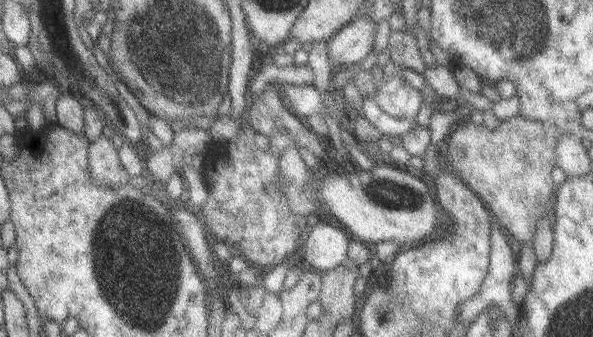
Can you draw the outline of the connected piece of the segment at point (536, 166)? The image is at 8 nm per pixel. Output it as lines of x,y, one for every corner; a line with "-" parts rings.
518,115
500,120
493,129
487,129
482,124
473,125
463,117
462,123
459,123
457,129
440,146
438,167
452,173
470,189
515,241
531,243
537,220
545,216
546,211
549,211
550,216
552,204
548,199
555,185
551,180
551,169
555,165
553,150
559,136
560,132
554,125
526,120

